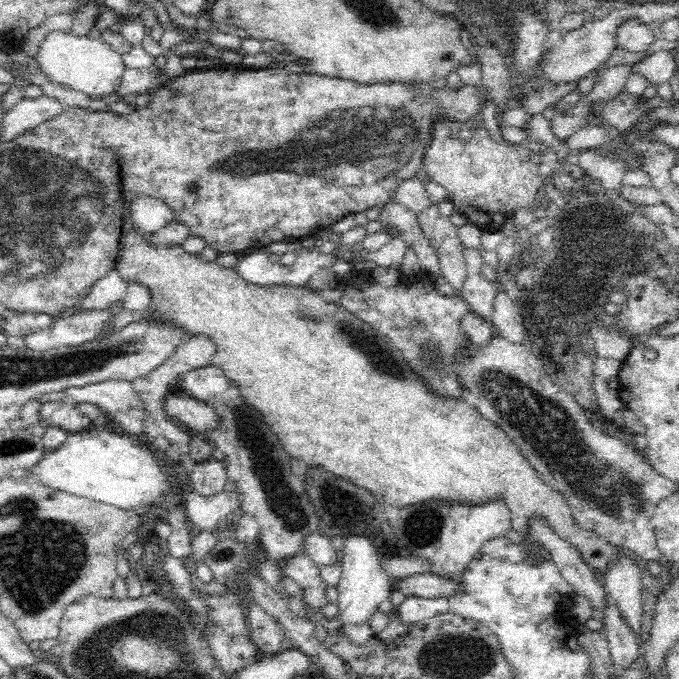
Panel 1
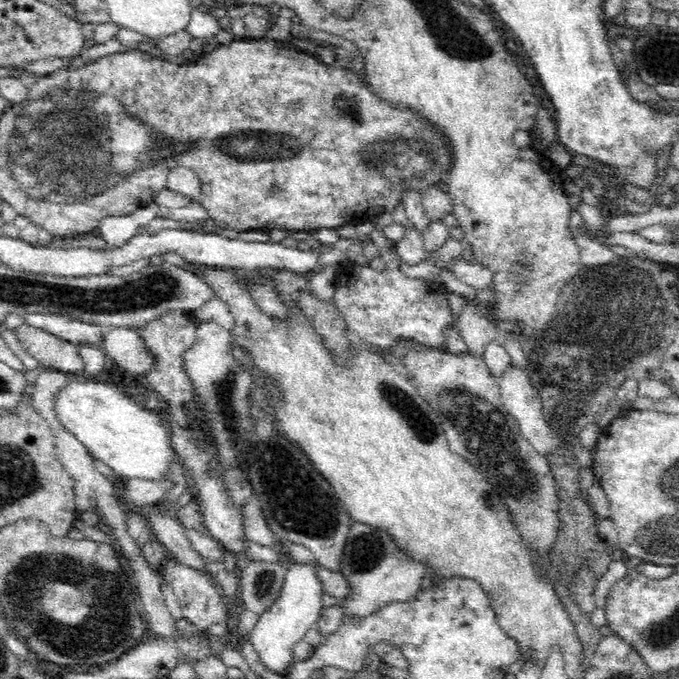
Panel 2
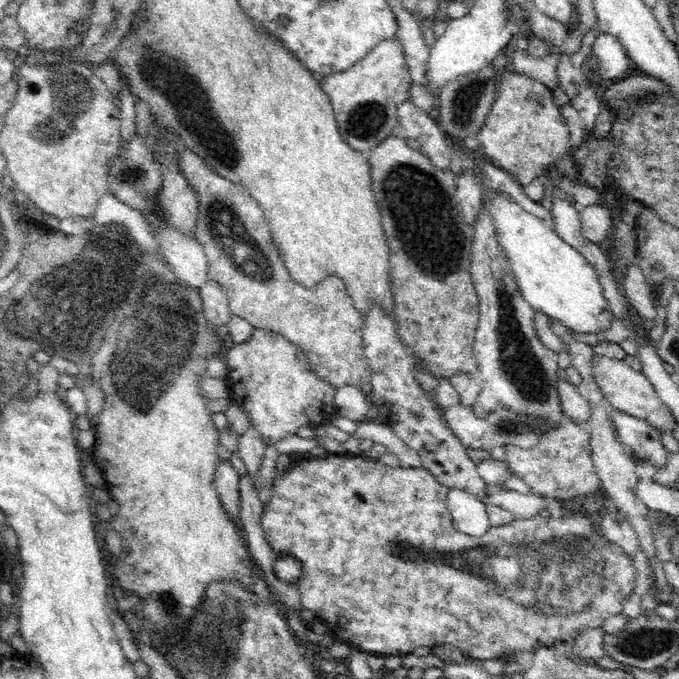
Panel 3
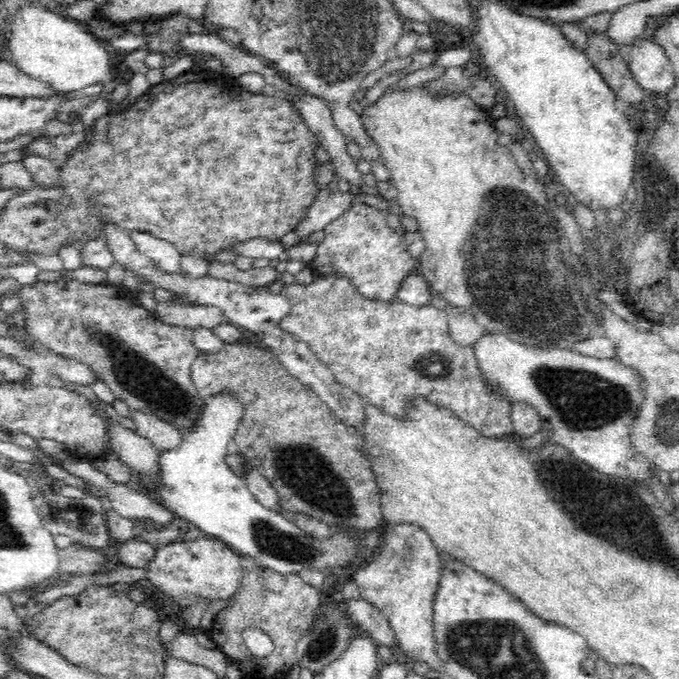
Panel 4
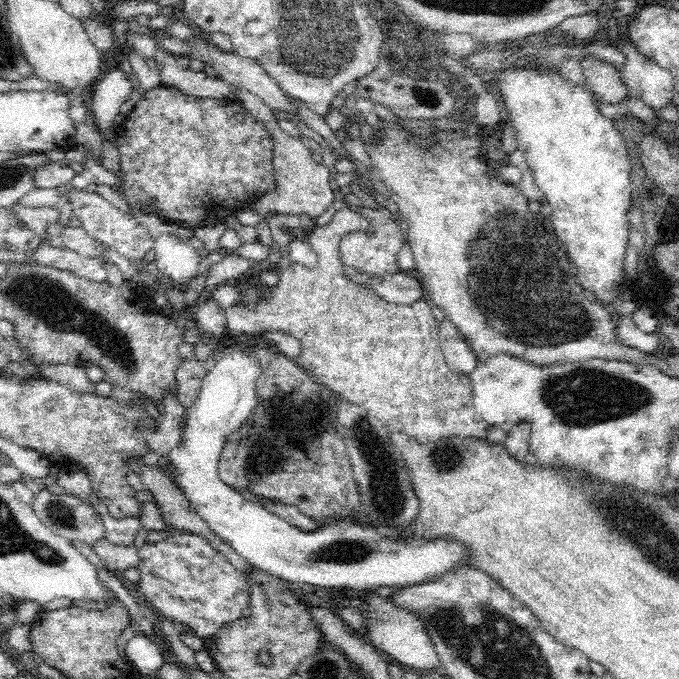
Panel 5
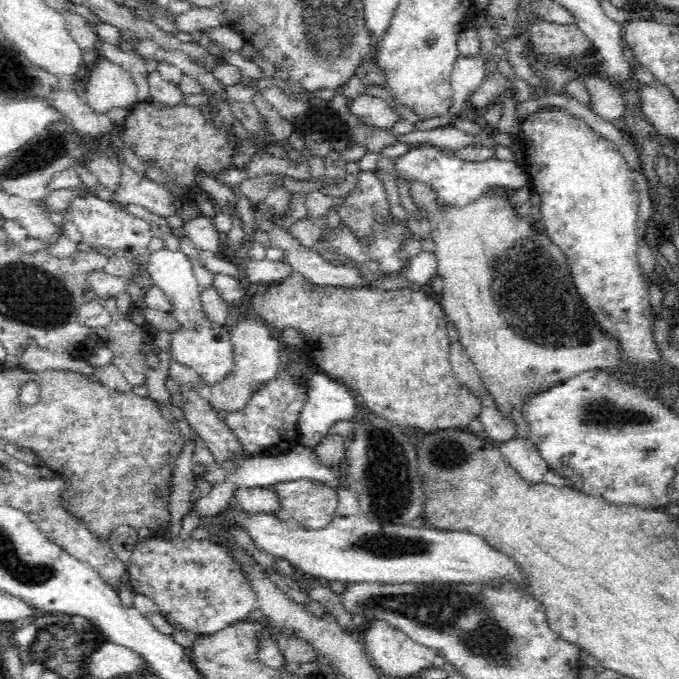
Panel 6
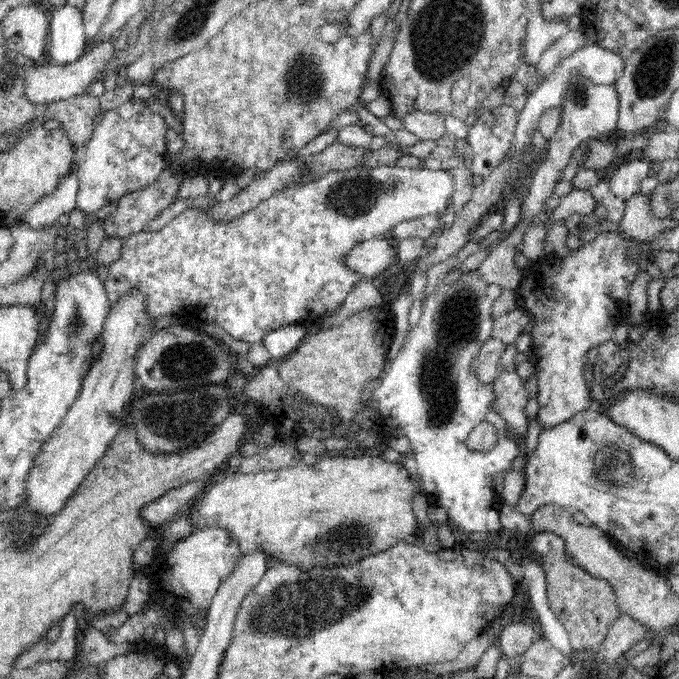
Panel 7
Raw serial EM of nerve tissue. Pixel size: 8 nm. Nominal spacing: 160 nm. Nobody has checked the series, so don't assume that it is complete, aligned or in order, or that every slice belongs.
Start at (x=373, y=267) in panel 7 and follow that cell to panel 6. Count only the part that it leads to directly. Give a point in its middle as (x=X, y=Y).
(x=255, y=349)

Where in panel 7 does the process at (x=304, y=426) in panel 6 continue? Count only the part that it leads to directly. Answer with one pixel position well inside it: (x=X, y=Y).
(x=279, y=342)

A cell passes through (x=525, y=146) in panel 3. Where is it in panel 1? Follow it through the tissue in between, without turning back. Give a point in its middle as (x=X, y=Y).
(x=267, y=631)

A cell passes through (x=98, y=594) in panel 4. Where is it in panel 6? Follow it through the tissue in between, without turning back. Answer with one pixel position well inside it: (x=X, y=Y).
(x=64, y=650)

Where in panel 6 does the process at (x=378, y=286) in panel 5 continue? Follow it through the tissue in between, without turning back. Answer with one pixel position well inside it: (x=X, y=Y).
(x=304, y=260)

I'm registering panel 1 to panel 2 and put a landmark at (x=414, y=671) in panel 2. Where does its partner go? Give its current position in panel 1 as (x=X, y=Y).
(x=491, y=644)

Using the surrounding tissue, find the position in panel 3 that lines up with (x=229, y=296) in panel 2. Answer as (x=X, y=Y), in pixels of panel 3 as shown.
(x=439, y=404)

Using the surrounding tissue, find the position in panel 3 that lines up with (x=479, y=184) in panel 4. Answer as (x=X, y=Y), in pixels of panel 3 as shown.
(x=150, y=418)

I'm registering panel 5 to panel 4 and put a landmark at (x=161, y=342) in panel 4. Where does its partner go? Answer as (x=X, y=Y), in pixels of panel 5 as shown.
(x=162, y=337)

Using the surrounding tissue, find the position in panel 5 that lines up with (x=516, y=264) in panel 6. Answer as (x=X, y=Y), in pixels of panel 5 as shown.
(x=510, y=267)

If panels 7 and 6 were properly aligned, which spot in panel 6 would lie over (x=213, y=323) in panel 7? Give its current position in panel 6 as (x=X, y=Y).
(x=347, y=467)

